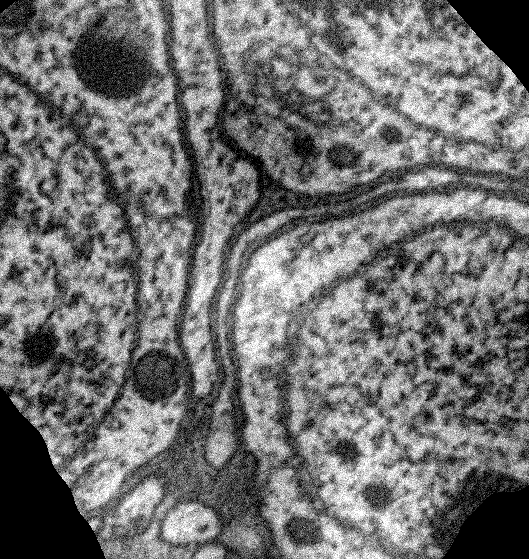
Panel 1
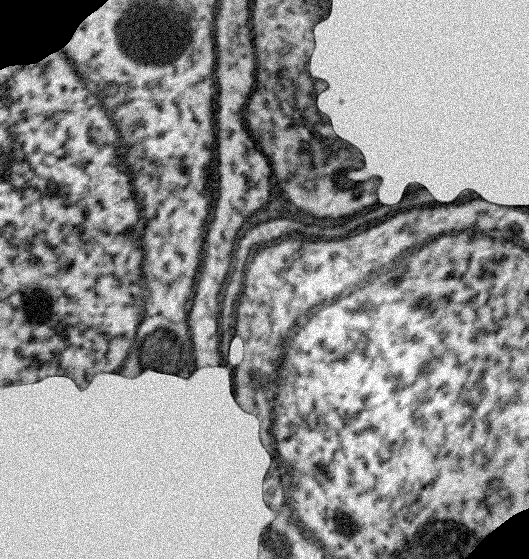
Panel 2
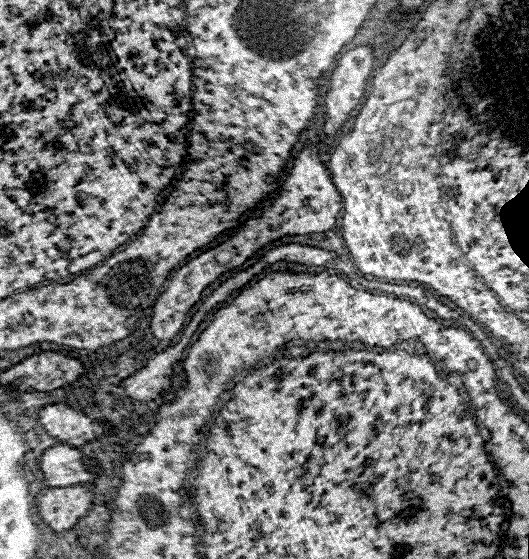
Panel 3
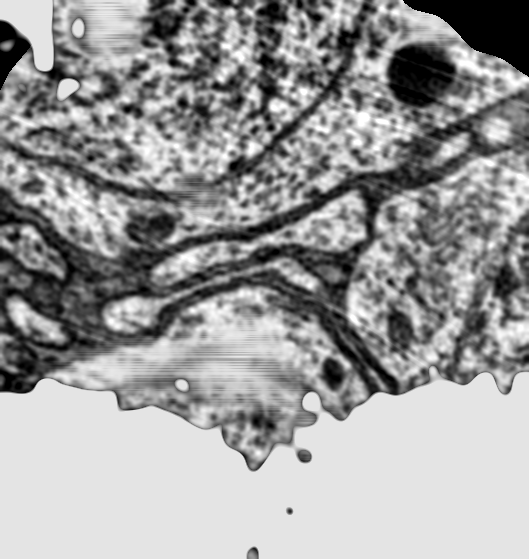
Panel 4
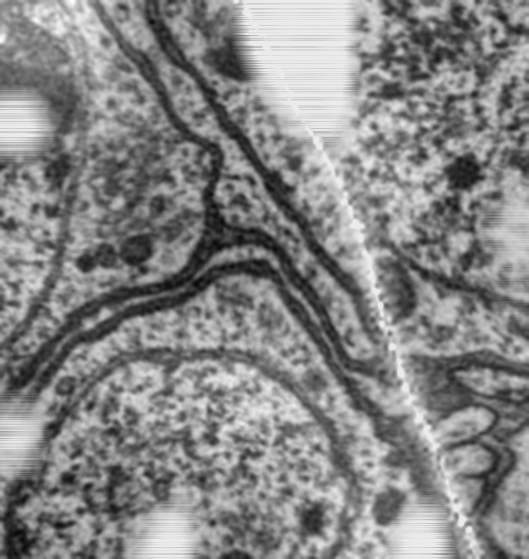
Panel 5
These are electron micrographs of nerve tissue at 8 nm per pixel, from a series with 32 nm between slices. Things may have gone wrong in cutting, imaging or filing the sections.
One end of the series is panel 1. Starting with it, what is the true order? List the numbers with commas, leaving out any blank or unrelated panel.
1, 2, 5, 3, 4

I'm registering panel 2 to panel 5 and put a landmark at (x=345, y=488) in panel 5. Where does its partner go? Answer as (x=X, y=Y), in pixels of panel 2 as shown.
(x=302, y=507)

